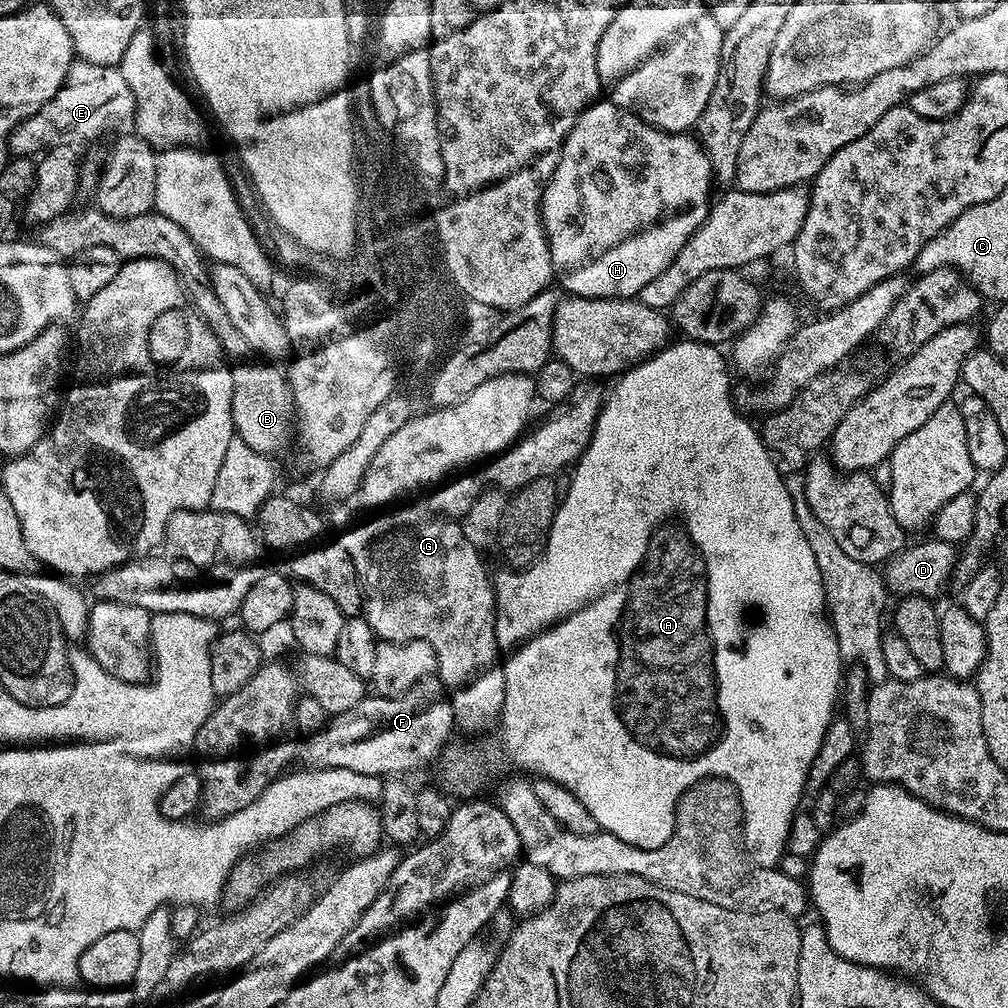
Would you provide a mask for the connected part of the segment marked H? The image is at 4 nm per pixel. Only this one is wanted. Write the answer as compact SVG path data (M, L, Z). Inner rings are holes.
M608 98L589 104L581 112L570 134L564 140L564 148L560 151L560 161L554 174L545 184L544 198L540 201L540 215L544 218L544 233L548 235L548 245L552 255L552 271L558 284L560 280L559 287L565 293L597 300L632 298L640 293L642 286L646 286L646 282L654 282L654 278L658 278L662 270L670 267L674 258L686 246L688 239L704 225L704 221L710 215L708 191L712 188L712 180L714 181L714 167L703 143L695 135L693 136L688 132L664 132L653 124L645 122L641 116L630 109L612 103Z

